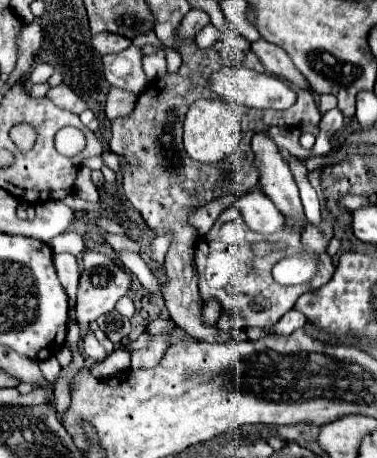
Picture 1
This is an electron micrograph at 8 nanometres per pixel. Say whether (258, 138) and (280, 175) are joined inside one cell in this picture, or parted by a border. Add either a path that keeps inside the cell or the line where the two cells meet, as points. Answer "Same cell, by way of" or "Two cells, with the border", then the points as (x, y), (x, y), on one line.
Same cell, by way of (271, 158)

